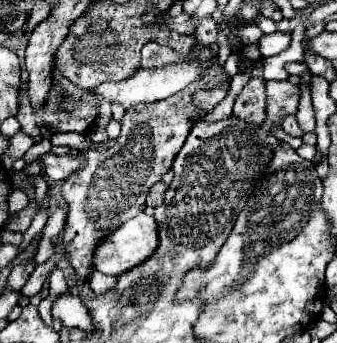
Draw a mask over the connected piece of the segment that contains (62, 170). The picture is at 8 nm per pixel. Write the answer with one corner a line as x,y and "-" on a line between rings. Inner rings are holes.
44,154
40,158
40,164
42,164
42,174
54,182
60,182
60,180
66,180
72,172
76,172
80,166
82,166
82,158
80,154
76,156
54,156
54,154

